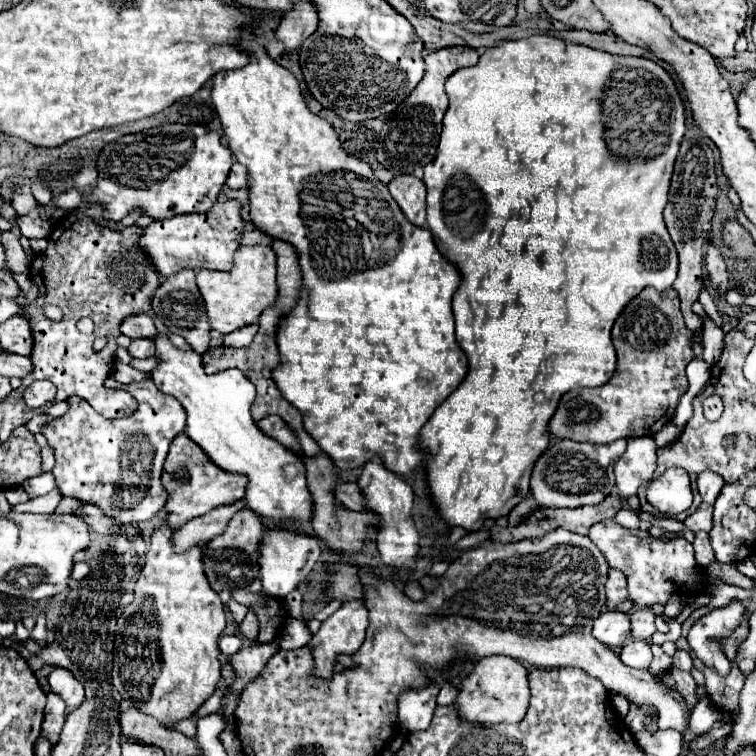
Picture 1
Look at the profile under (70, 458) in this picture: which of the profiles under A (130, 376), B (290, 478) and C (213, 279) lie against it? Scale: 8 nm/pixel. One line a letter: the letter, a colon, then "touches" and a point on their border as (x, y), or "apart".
A: touches (129, 383)
B: touches (174, 397)
C: apart

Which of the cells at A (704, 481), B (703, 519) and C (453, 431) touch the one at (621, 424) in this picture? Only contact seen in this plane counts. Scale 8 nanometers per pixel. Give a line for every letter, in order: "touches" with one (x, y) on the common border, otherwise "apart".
A: apart
B: apart
C: touches (615, 355)

